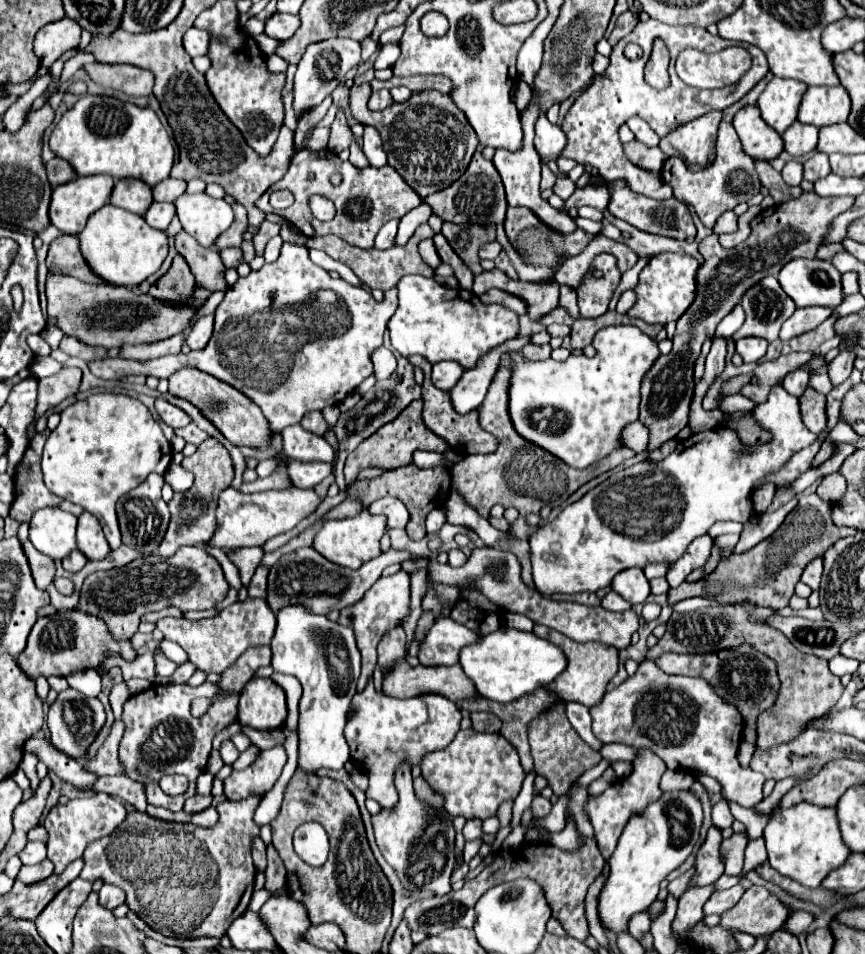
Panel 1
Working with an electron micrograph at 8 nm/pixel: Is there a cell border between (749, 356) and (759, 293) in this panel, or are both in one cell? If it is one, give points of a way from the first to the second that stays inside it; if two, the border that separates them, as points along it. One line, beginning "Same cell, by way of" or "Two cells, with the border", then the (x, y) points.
Two cells, with the border (735, 341), (741, 340), (742, 338), (758, 337), (767, 340), (769, 343)

